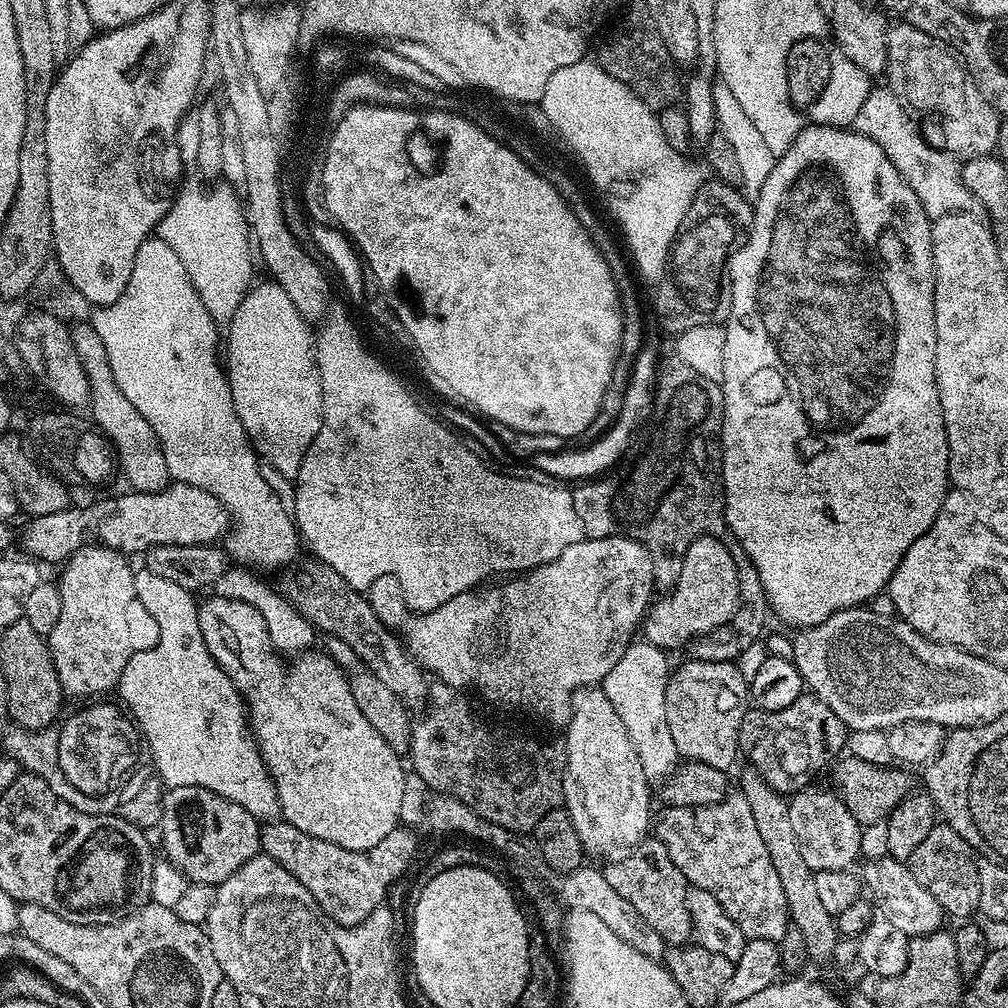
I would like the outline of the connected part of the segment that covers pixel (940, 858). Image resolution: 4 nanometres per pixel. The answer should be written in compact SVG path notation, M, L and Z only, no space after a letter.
M938 822L906 863L914 878L918 878L918 882L922 882L930 894L934 894L938 906L949 917L957 916L957 921L964 922L975 917L980 910L982 882L978 878L977 859L977 853L971 844L964 841L962 834L955 832L948 824Z

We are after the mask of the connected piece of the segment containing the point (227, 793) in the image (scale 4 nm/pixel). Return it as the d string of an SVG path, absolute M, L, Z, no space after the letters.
M146 566L141 567L134 575L134 590L140 597L143 597L144 604L151 608L151 612L155 613L156 620L160 621L160 626L164 631L164 640L160 641L160 648L156 652L144 652L144 655L136 656L135 660L126 662L126 670L122 670L122 678L118 685L119 699L123 701L129 712L132 713L139 729L144 734L147 751L152 753L152 764L160 771L161 781L168 788L177 788L178 786L202 786L206 790L216 792L222 798L228 798L230 802L238 802L238 806L242 806L246 810L250 810L250 814L254 814L257 820L261 822L271 821L273 818L280 816L280 803L278 802L278 794L276 787L272 781L272 775L268 772L268 765L265 764L260 747L256 745L256 738L252 735L249 717L246 715L246 705L244 698L239 690L232 684L227 672L218 666L218 662L213 656L208 655L208 647L202 638L202 630L198 626L198 614L196 613L198 604L193 593L182 590L182 586L174 586L174 582L169 582L167 578L158 578L158 574L154 574Z

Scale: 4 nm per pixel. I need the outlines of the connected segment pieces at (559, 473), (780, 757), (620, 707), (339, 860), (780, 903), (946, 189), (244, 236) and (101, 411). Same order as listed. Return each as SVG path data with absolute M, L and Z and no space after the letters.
M650 346L641 348L636 356L636 360L632 364L627 392L623 398L622 410L616 417L615 423L601 437L585 445L584 447L586 448L584 450L571 450L571 448L568 448L562 452L547 452L535 457L534 464L537 464L548 475L545 477L555 478L560 482L564 482L564 479L576 482L594 478L609 471L619 461L620 457L624 455L628 445L631 443L636 427L639 425L638 420L640 419L641 421L652 406L658 355L656 356L655 352L650 348Z
M805 694L790 702L786 710L762 710L755 706L749 707L742 718L738 748L743 755L744 752L748 755L747 763L757 768L766 778L766 782L774 786L774 790L795 794L805 791L815 781L812 779L824 767L825 771L845 751L846 729L838 714L834 714L834 710L826 706L826 702L822 702L815 694Z
M633 642L628 645L622 658L618 658L614 670L610 670L602 681L606 698L614 702L614 710L618 710L618 718L622 718L622 726L626 726L634 742L634 750L638 750L642 770L649 782L663 781L678 767L674 738L670 734L670 726L666 726L666 686L670 667L664 656L667 656L665 649L647 642Z
M280 818L261 827L260 851L290 870L335 924L353 928L360 916L374 912L380 896L390 896L392 883L407 870L416 852L416 840L411 834L407 827L398 826L369 852L355 852L334 846L334 842L322 842L322 838L310 838L310 834L302 834L298 826L290 826L287 820Z
M729 794L714 806L668 806L663 810L660 821L654 824L655 839L666 846L674 866L678 866L689 885L710 890L710 894L722 902L722 910L738 922L748 940L781 940L790 927L786 894L744 797Z
M876 86L871 89L866 102L862 103L854 128L863 136L878 142L878 146L882 146L894 170L898 170L910 190L918 194L918 202L924 204L928 217L944 216L948 212L970 212L973 216L983 217L986 212L985 204L964 185L962 168L957 157L928 143L917 121L913 117L911 120L908 115L909 109L887 86Z
M187 177L170 210L160 220L156 236L182 259L202 304L217 325L231 323L245 294L251 289L252 256L254 260L251 228L241 199L232 185L223 180L202 184Z
M84 322L78 329L72 332L72 341L82 359L82 366L89 382L90 400L88 410L92 412L92 418L96 422L95 427L107 437L113 447L116 460L119 465L123 464L124 458L138 458L140 462L150 462L150 468L165 468L166 458L162 454L157 435L154 434L150 422L134 406L127 401L126 394L118 390L118 384L114 382L114 374L110 368L110 360L106 355L106 346L99 338L91 323Z

